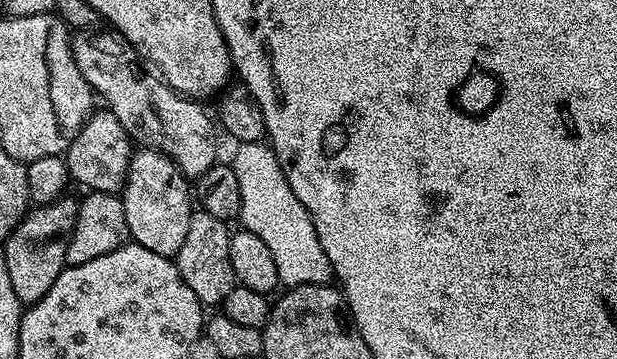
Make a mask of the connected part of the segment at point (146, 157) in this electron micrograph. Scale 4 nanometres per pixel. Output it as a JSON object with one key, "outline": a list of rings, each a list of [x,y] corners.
{"outline":[[[143,147],[132,152],[121,196],[130,240],[141,247],[149,247],[149,251],[157,251],[157,255],[174,258],[181,243],[185,243],[193,212],[193,189],[189,178],[164,153]]]}

